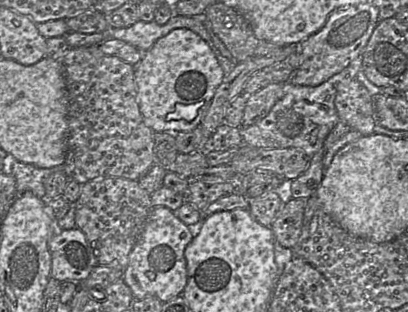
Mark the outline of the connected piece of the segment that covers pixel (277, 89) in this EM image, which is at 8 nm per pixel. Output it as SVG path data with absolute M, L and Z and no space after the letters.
M270 83L261 90L247 96L241 127L251 126L263 119L283 97L284 83Z

